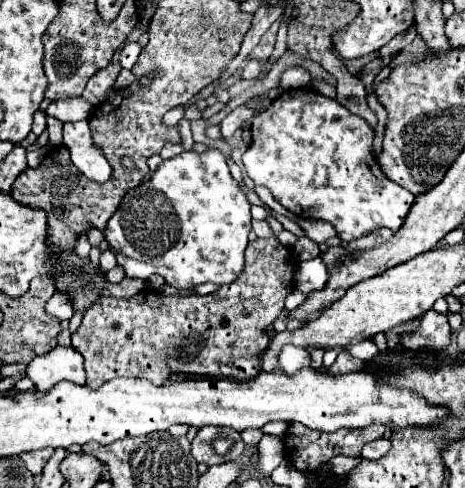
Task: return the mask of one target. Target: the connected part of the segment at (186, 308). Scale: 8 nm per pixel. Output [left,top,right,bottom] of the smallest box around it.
[71,237,297,387]

